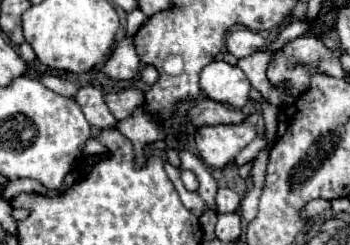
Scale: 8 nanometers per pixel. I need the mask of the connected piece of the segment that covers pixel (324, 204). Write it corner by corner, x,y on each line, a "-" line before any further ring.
314,199
314,201
310,201
310,205
306,205
302,217
308,219
308,217
314,217
314,215
320,215
326,209
330,209
330,201
326,201
326,199

